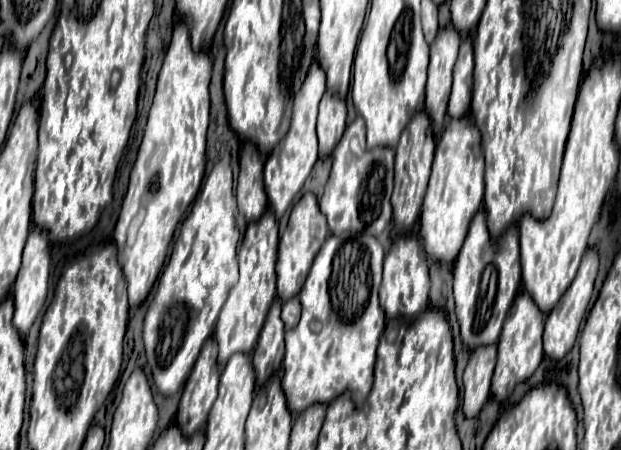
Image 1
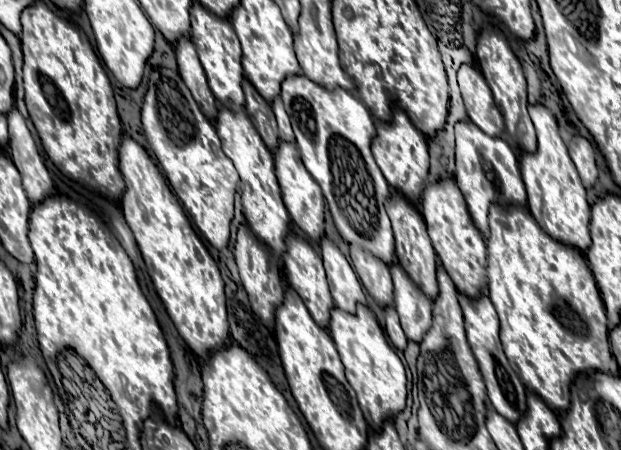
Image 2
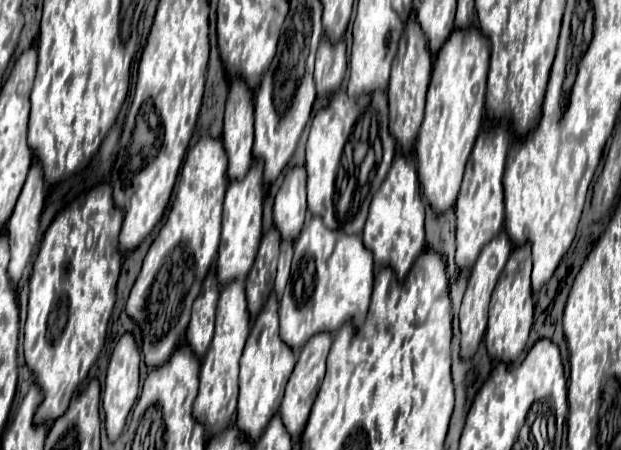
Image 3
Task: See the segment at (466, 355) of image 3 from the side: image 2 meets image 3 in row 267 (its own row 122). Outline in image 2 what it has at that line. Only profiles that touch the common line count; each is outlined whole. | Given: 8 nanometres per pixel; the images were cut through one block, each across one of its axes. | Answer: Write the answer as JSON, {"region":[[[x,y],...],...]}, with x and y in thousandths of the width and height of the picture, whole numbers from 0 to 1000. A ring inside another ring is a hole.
{"region":[[[744,142],[738,156],[738,187],[744,200],[744,218],[754,244],[754,258],[770,284],[776,284],[789,302],[805,302],[812,293],[812,262],[795,231],[792,204],[763,147]]]}

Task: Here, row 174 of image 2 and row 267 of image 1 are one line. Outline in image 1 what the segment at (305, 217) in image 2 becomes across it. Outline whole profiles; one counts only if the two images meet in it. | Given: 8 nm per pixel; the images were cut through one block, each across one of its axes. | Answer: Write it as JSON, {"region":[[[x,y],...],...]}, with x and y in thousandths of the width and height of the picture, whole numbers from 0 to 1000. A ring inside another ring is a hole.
{"region":[[[493,427],[483,440],[483,449],[473,453],[464,507],[457,511],[457,520],[451,529],[451,564],[448,564],[444,604],[448,604],[448,662],[454,671],[467,667],[467,658],[480,658],[480,649],[486,644],[486,631],[493,627],[493,613],[499,604],[499,587],[506,582],[506,569],[525,538],[525,524],[528,524],[528,498],[525,498],[525,480],[519,480],[519,471],[512,462],[512,440],[499,427]]]}

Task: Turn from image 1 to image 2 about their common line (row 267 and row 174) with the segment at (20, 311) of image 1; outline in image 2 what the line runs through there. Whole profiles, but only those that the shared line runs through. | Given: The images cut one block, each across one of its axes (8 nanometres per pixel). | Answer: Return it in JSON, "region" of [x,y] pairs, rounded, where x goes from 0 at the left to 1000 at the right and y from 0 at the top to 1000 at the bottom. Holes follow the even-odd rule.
{"region":[[[23,240],[13,249],[16,280],[16,347],[35,387],[35,409],[45,440],[58,453],[84,431],[87,404],[61,338],[61,324],[42,280],[39,258]]]}

